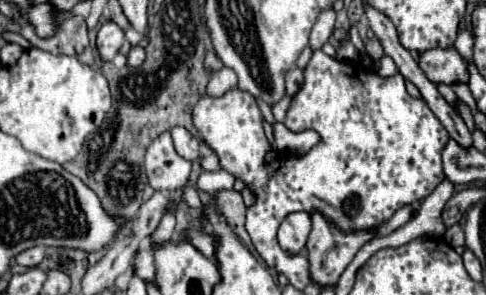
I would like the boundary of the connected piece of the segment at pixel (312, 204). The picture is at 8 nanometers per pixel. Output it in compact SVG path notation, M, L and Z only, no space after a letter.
M320 49L314 51L310 63L306 65L304 83L294 95L286 115L286 127L290 131L300 133L314 129L322 135L322 141L308 153L300 157L278 155L268 163L266 155L272 151L272 145L268 143L262 129L262 113L254 103L254 97L250 93L242 93L240 89L232 89L216 99L202 97L194 107L192 121L204 143L218 155L222 169L244 181L246 187L256 195L254 205L246 213L246 231L266 265L276 273L286 275L286 279L292 279L290 255L276 251L276 231L290 213L306 211L312 215L318 211L344 233L370 231L376 225L380 227L382 221L388 221L400 207L428 197L430 191L434 191L436 185L444 181L440 149L448 141L448 131L426 103L408 95L404 77L400 73L392 77L380 77L376 71L358 71L354 75L346 75L346 63L328 57Z

